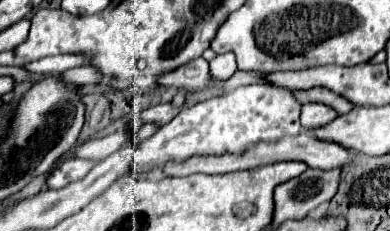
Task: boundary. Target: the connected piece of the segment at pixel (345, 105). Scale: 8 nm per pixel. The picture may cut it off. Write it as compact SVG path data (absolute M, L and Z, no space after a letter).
M324 87L292 89L290 93L292 93L292 95L294 95L302 105L304 105L304 103L324 103L324 105L336 109L340 115L342 115L342 113L348 113L348 111L354 107L348 99L344 99L344 97L332 93L330 89L324 89Z

